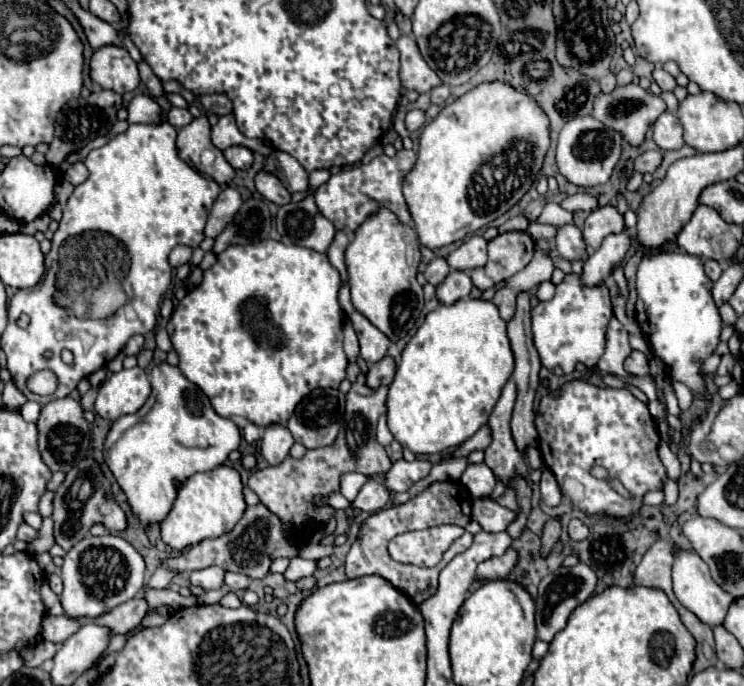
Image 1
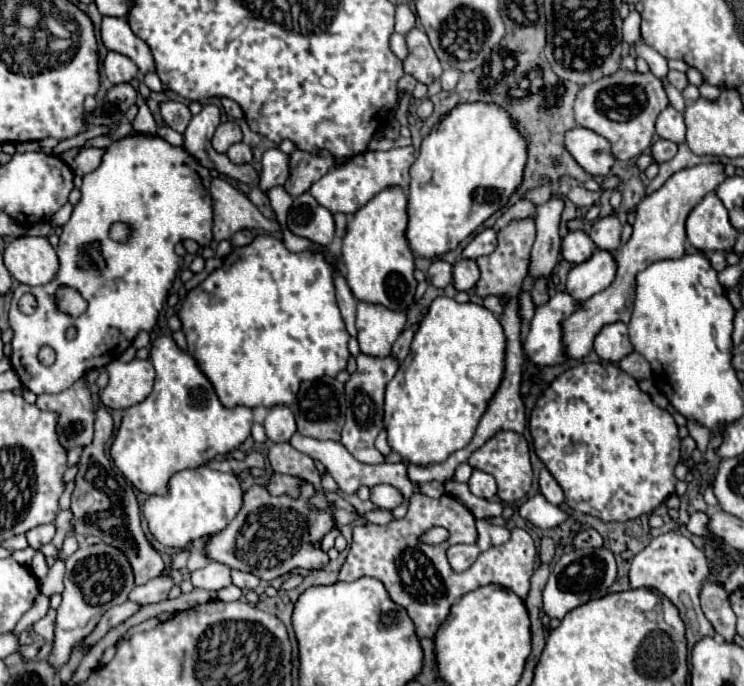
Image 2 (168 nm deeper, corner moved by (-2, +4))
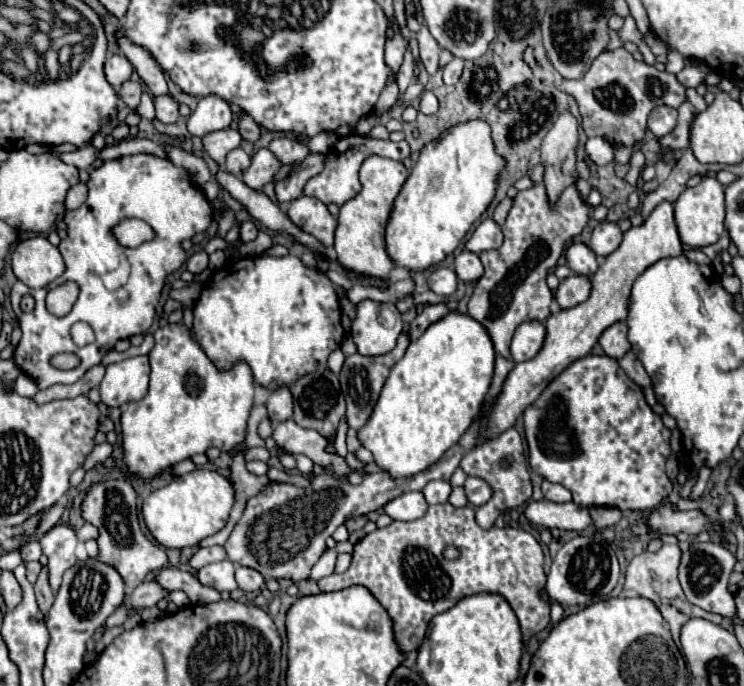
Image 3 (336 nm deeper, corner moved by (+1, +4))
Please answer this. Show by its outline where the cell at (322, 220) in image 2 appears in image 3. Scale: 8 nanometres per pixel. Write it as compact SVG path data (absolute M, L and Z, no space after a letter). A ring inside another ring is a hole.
M300 196L288 204L286 216L290 218L290 222L294 226L298 226L302 232L312 234L326 248L332 246L336 222L322 200L310 198L310 196Z

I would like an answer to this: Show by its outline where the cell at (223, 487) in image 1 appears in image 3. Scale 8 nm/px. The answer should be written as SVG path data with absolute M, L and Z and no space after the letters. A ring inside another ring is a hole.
M194 470L172 478L170 484L150 492L142 502L146 528L166 548L196 546L200 540L220 532L234 506L234 488L228 478L214 470Z

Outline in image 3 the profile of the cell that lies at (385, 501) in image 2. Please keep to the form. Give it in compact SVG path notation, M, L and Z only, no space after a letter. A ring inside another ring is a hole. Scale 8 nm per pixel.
M406 492L394 500L390 500L382 510L394 520L416 520L424 516L428 504L422 492Z

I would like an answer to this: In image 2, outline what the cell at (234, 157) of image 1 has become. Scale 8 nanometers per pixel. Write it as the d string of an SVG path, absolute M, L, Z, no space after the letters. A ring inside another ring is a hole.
M243 142L233 144L233 146L227 150L227 156L229 156L229 160L231 160L233 164L247 164L247 162L251 162L251 158L253 158L251 148L249 148L247 144L243 144Z

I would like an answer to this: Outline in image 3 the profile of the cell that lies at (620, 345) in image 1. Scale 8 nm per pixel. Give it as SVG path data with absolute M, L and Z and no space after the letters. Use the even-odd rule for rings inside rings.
M616 322L610 328L606 328L598 340L598 344L602 346L604 354L610 358L620 358L630 350L628 338L626 338L626 322Z

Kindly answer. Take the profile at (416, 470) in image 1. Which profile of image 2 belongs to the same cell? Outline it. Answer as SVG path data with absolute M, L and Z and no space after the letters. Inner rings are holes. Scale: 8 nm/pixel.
M295 432L295 436L291 436L289 444L291 444L295 450L307 454L309 458L319 460L335 482L337 482L337 486L339 486L343 492L347 492L347 494L355 494L361 484L365 484L365 486L369 486L369 488L375 486L375 484L391 484L391 486L399 488L399 490L403 492L403 496L405 496L405 502L403 502L403 506L398 506L392 510L395 520L405 516L405 512L407 512L407 498L409 498L413 492L419 492L419 494L425 494L425 496L431 496L431 498L439 498L439 496L443 494L443 484L441 484L441 482L427 482L427 484L423 484L423 486L415 486L413 482L409 482L409 480L407 480L407 472L405 472L407 466L405 466L403 462L397 462L397 464L377 464L377 466L361 464L361 462L357 462L357 460L347 452L347 448L345 448L343 444L333 442L333 440L315 440L315 438L311 438L311 436L299 436L299 432Z

